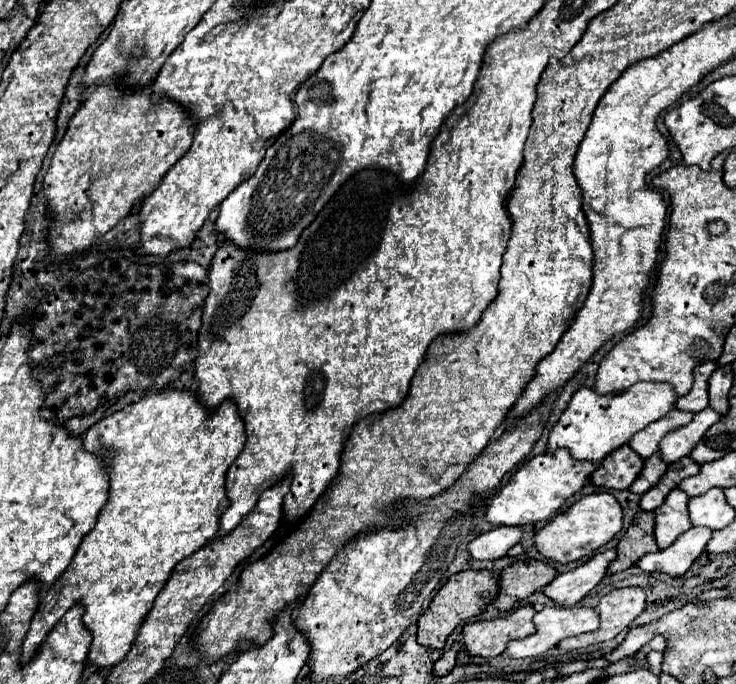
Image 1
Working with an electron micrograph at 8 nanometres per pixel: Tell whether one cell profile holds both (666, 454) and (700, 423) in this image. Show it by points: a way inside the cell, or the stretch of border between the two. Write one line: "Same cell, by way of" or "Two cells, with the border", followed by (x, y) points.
Same cell, by way of (684, 431)

